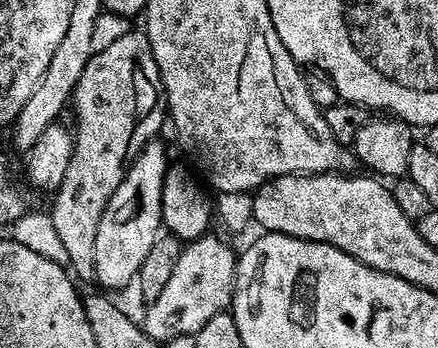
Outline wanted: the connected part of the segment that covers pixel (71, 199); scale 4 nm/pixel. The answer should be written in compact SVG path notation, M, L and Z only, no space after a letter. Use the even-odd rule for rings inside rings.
M130 28L119 40L100 47L87 60L87 68L83 68L83 76L79 76L79 84L73 89L71 114L77 121L73 130L73 159L67 168L67 176L63 176L63 184L52 195L51 213L55 232L59 232L59 240L63 240L63 248L67 248L69 266L78 279L92 279L97 272L95 256L95 232L103 212L107 208L107 200L119 188L131 158L129 145L133 142L133 133L137 130L137 122L145 126L149 136L157 136L161 125L167 122L165 89L161 83L161 73L157 70L155 56L151 52L149 37L140 29Z

